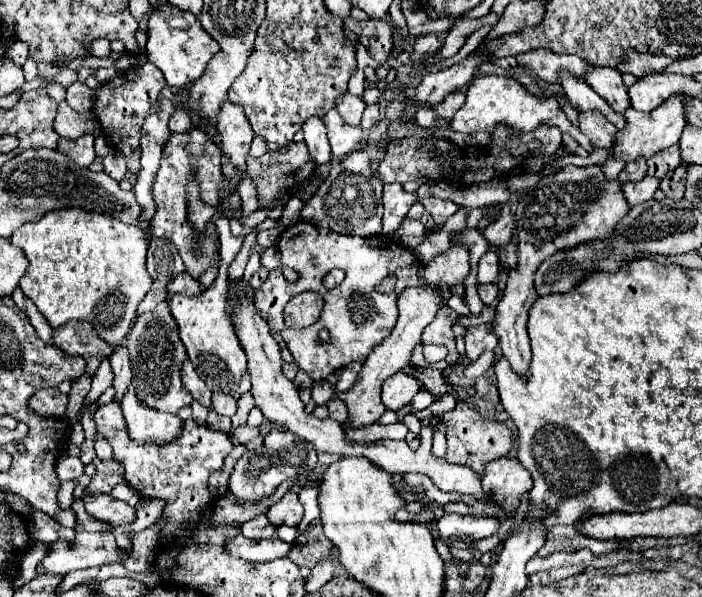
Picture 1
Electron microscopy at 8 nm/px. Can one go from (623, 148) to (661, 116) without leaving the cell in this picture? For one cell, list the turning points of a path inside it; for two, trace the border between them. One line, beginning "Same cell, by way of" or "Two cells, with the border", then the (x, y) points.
Same cell, by way of (632, 149)

